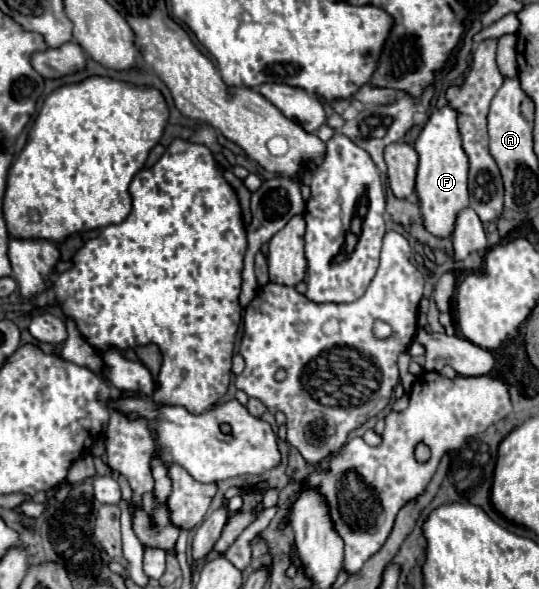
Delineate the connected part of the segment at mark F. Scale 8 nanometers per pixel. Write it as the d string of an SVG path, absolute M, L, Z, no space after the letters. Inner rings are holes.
M450 106L434 110L414 148L420 158L416 174L416 194L424 226L430 234L438 238L452 238L456 216L464 206L468 206L468 158L462 150L456 126L456 112Z

